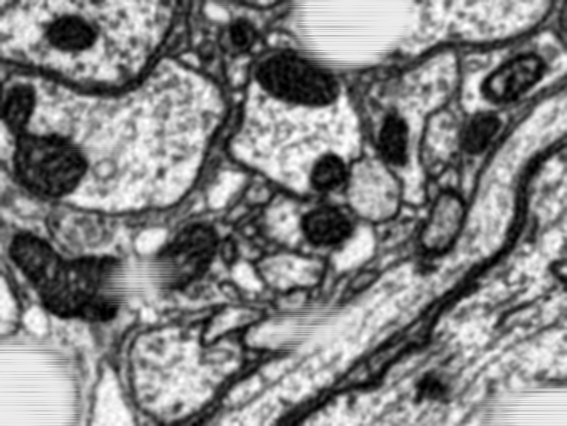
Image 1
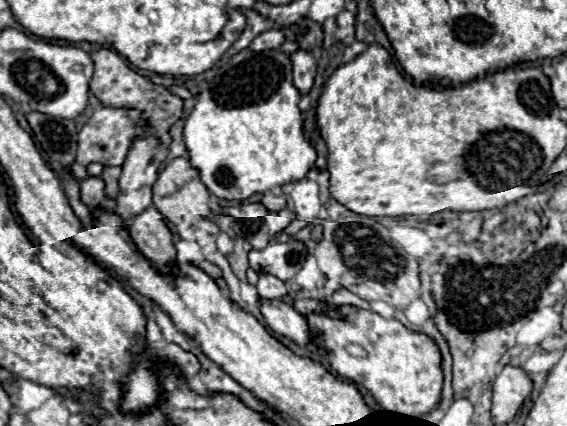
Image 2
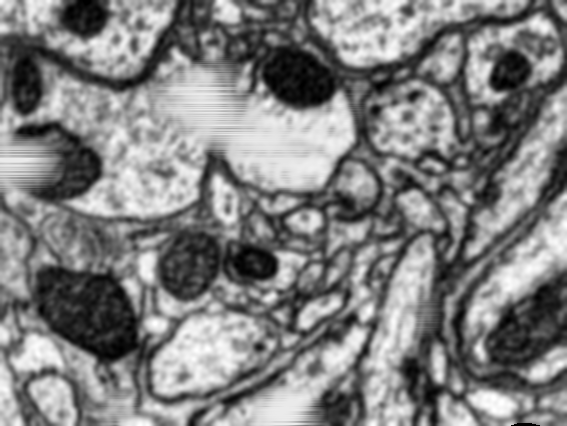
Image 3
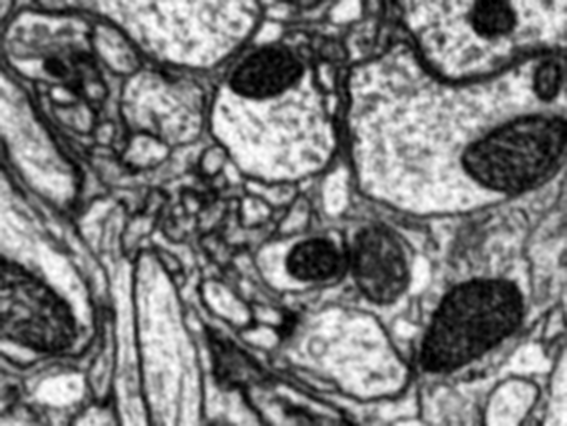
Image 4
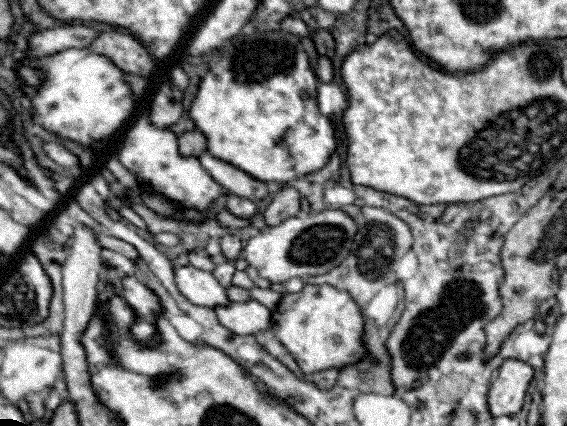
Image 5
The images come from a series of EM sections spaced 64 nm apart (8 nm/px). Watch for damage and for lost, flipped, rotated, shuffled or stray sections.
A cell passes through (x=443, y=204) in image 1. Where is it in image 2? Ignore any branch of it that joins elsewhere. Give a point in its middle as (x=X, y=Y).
(x=152, y=236)

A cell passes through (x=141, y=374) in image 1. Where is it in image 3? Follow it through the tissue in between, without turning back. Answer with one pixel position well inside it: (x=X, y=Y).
(x=207, y=351)

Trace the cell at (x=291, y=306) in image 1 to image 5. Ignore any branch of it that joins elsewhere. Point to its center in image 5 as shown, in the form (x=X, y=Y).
(x=231, y=244)

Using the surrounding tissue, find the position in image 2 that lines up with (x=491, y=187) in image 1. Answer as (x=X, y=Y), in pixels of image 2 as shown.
(x=48, y=190)

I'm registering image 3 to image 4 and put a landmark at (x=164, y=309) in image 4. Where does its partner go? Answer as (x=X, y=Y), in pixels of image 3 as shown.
(x=396, y=309)

